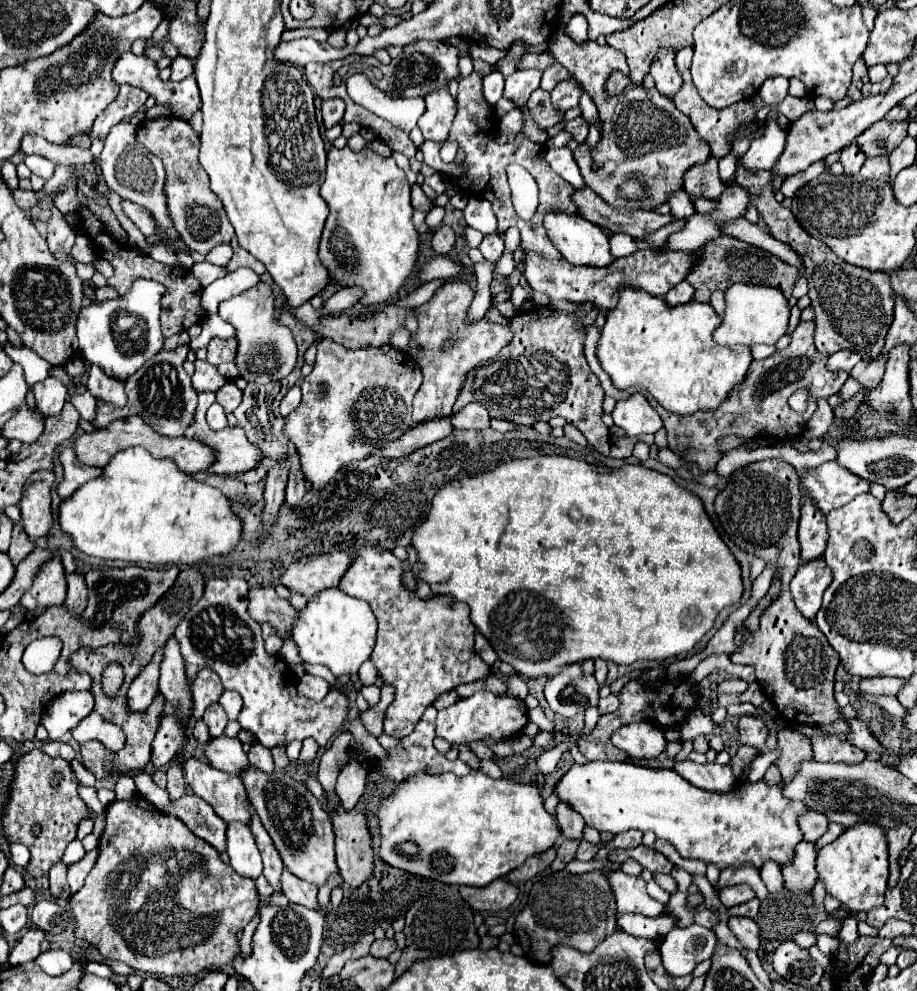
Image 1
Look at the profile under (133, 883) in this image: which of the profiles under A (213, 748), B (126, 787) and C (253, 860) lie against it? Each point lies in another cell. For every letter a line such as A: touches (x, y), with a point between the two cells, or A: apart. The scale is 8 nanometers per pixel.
A: apart
B: touches (127, 796)
C: touches (239, 873)

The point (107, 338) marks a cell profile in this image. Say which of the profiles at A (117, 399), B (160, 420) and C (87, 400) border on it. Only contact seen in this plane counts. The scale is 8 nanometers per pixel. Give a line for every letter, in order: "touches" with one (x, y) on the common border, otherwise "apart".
A: touches (106, 373)
B: touches (143, 365)
C: apart

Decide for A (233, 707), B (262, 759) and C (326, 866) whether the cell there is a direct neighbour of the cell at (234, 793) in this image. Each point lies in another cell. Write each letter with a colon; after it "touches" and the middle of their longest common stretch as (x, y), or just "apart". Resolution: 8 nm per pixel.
A: apart
B: apart
C: touches (245, 789)

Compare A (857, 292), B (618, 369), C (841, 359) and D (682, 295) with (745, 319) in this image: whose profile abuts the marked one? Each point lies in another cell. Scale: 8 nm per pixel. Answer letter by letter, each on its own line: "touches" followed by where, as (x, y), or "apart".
A: apart
B: touches (725, 345)
C: apart
D: apart

